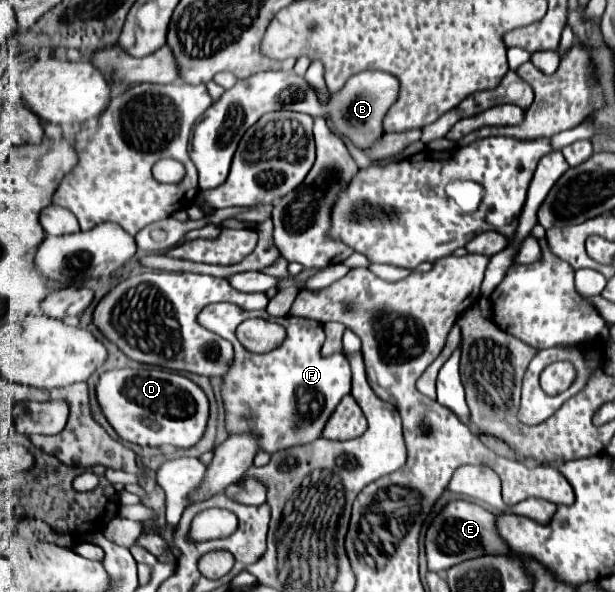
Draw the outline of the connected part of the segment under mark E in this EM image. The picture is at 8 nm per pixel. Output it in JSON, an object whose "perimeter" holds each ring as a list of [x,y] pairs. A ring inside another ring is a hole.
{"perimeter":[[[455,499],[449,501],[429,523],[427,531],[425,531],[425,555],[427,555],[427,565],[429,571],[443,571],[443,569],[451,569],[453,565],[459,565],[467,559],[475,559],[481,557],[483,553],[505,553],[507,545],[505,541],[497,535],[495,525],[493,525],[493,513],[489,513],[487,509],[463,501],[463,499]]]}

